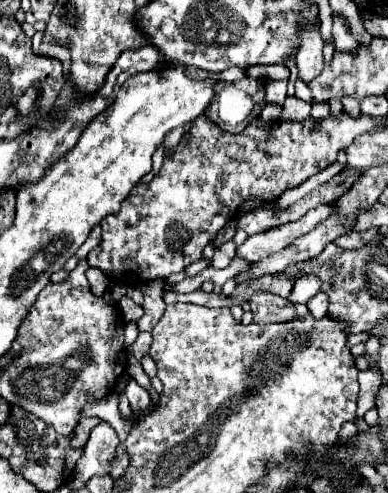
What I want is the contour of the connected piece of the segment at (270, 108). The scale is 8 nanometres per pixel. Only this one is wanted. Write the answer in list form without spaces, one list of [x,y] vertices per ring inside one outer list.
[[[266,104],[265,108],[259,114],[258,118],[264,122],[277,120],[282,112],[283,106]]]

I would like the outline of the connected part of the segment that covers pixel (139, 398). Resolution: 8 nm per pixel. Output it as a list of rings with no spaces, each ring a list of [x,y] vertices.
[[[129,380],[125,394],[127,394],[129,402],[131,402],[131,410],[141,410],[151,402],[149,400],[149,392],[145,388],[141,388],[135,380]]]

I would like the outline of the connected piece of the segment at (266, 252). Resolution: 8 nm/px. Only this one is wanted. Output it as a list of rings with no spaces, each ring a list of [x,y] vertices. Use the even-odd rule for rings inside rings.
[[[333,204],[320,205],[319,208],[309,210],[297,222],[289,222],[289,224],[283,224],[283,226],[275,226],[271,230],[265,230],[265,232],[259,232],[255,236],[249,236],[237,248],[237,256],[245,258],[249,262],[259,262],[259,260],[263,260],[263,258],[267,258],[267,256],[271,256],[275,252],[281,252],[295,238],[311,232],[331,212],[333,212]]]

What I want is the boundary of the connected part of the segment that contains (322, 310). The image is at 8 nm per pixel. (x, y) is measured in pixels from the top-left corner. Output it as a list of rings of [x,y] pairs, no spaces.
[[[317,292],[317,294],[307,302],[307,308],[309,308],[309,312],[313,314],[315,320],[323,318],[323,316],[327,314],[327,294]]]

